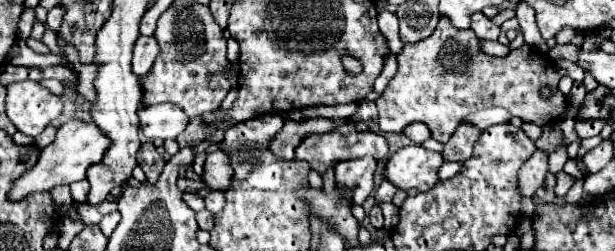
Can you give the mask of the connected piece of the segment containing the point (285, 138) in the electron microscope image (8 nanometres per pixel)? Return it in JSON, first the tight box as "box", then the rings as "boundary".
{"box":[270,118,348,160],"boundary":[[[310,118],[306,122],[284,122],[284,128],[278,132],[278,136],[272,140],[272,146],[270,150],[280,156],[280,158],[286,158],[286,160],[292,160],[294,158],[294,150],[298,148],[298,144],[310,136],[312,132],[328,132],[332,130],[334,126],[342,126],[342,122],[348,122],[348,120],[342,120],[342,118]]]}

